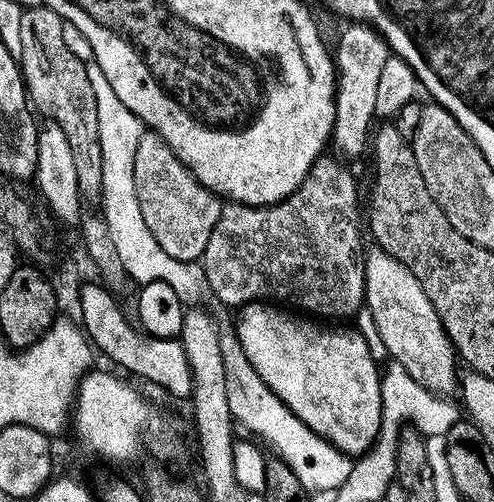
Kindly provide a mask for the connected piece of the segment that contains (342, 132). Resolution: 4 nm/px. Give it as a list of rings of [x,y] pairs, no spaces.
[[[351,22],[346,26],[348,28],[339,36],[339,45],[334,45],[333,48],[337,69],[333,144],[344,152],[344,157],[359,156],[363,151],[368,151],[369,135],[377,120],[377,81],[389,55],[386,40],[374,28],[358,22]]]

